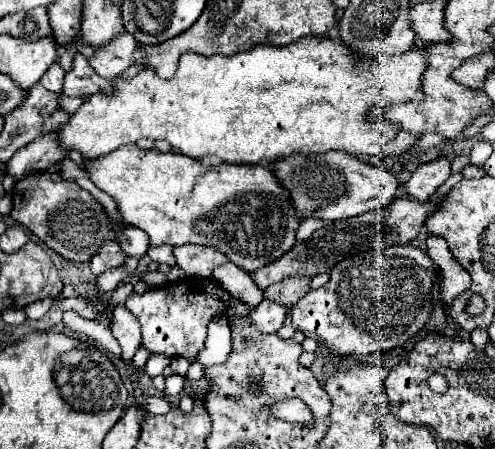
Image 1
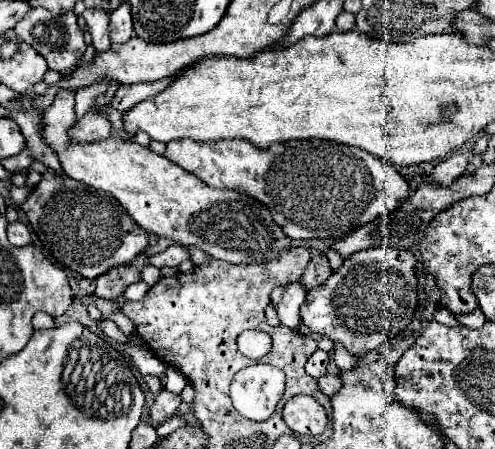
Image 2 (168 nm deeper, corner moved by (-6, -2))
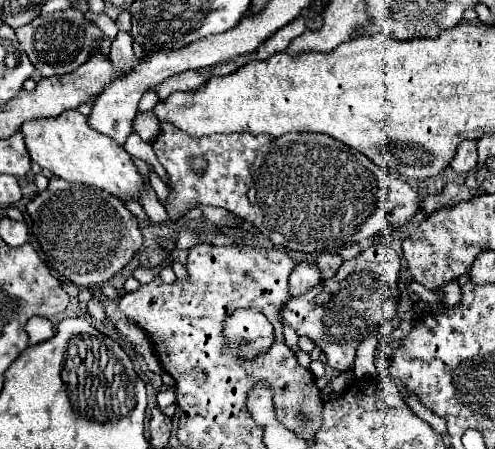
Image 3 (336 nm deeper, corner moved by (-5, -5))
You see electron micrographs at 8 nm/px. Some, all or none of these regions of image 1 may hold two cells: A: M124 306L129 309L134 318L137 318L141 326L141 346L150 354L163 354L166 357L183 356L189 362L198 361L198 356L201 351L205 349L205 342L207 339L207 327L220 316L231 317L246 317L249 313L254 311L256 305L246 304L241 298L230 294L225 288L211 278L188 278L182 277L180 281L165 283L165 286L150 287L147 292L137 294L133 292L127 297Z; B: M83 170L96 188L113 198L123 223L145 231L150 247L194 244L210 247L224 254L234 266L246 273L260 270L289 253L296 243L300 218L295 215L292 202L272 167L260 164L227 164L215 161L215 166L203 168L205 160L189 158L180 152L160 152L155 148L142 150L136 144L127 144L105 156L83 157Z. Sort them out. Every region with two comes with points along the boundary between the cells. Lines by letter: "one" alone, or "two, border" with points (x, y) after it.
A: one
B: one

